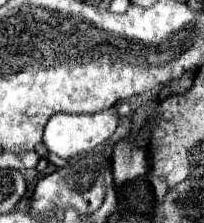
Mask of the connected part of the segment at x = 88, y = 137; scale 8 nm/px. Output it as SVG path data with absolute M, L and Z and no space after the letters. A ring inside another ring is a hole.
M114 108L98 114L56 114L44 130L46 148L60 158L74 158L96 150L106 142L118 124Z

